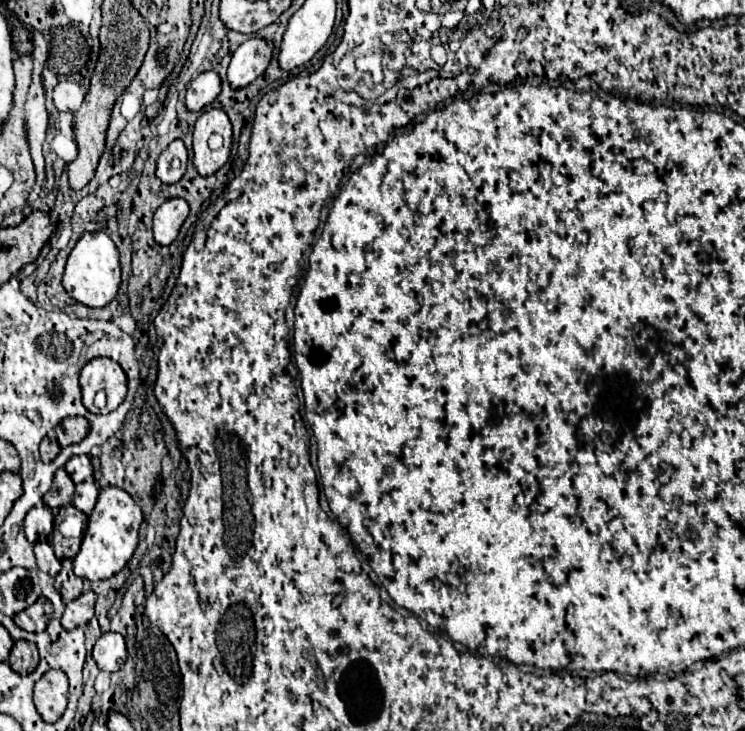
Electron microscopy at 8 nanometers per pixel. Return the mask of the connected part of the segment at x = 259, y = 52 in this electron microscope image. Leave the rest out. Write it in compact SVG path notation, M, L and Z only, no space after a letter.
M250 38L240 44L228 66L228 84L232 90L246 88L254 82L272 60L272 44L262 38Z

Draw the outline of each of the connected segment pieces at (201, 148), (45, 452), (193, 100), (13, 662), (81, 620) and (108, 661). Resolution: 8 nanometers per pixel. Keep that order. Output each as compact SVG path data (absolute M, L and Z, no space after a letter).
M206 110L194 126L194 166L200 176L220 170L230 158L232 124L224 110Z
M46 436L46 438L40 442L40 460L42 460L42 462L50 462L50 460L54 460L54 458L58 456L60 450L62 450L62 448L58 446L58 442Z
M202 72L188 84L186 108L190 112L200 112L204 106L216 100L220 94L220 76L216 72Z
M16 640L10 650L10 668L18 672L20 676L28 676L38 666L38 650L34 642L28 640Z
M92 590L84 592L80 598L68 602L66 610L62 614L62 626L66 630L72 630L76 626L88 624L88 620L94 616L94 602L96 602L96 594Z
M118 632L102 634L94 644L92 656L100 670L106 670L106 672L118 670L126 662L126 656L128 656L124 636Z

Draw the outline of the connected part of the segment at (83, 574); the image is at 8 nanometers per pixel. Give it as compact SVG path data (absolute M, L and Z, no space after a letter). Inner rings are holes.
M106 486L98 494L98 502L88 516L88 528L82 540L82 548L76 554L74 574L86 580L106 580L118 574L132 558L138 546L138 528L142 524L142 510L134 498L116 486Z

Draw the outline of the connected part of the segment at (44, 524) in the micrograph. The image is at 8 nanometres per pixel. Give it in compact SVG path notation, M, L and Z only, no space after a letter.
M44 504L32 508L24 518L24 530L26 530L26 538L32 544L40 542L40 540L48 540L48 536L54 530L54 516L52 516L50 508Z

